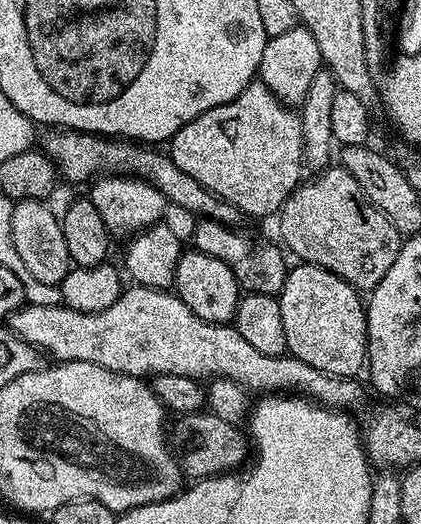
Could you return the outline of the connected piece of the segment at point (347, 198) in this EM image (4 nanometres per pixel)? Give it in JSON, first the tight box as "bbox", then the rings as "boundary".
{"bbox":[276,164,403,289],"boundary":[[[331,164],[311,177],[314,177],[311,181],[306,179],[299,184],[276,214],[278,233],[283,241],[281,244],[291,254],[294,252],[299,262],[324,267],[332,271],[332,275],[340,275],[340,279],[347,281],[353,289],[375,289],[380,279],[388,275],[388,267],[396,263],[396,255],[402,249],[403,234],[398,233],[392,222],[366,198],[360,183],[356,183],[356,179],[352,179],[350,172],[341,164]]]}

